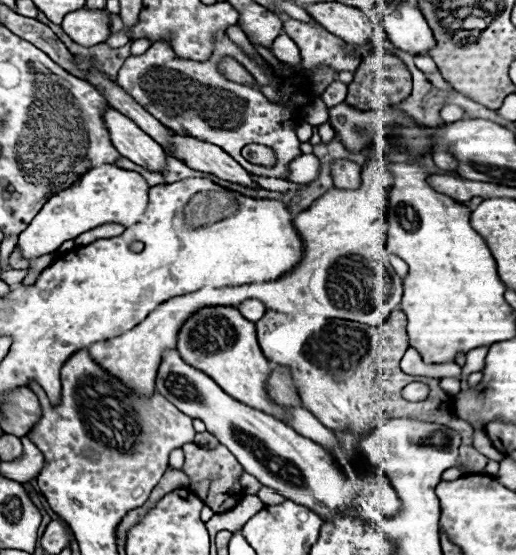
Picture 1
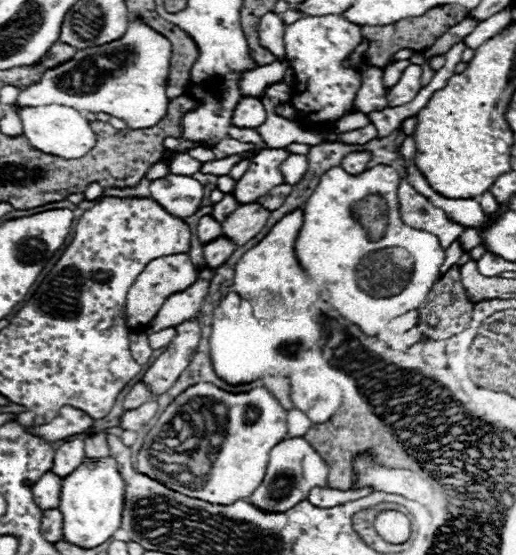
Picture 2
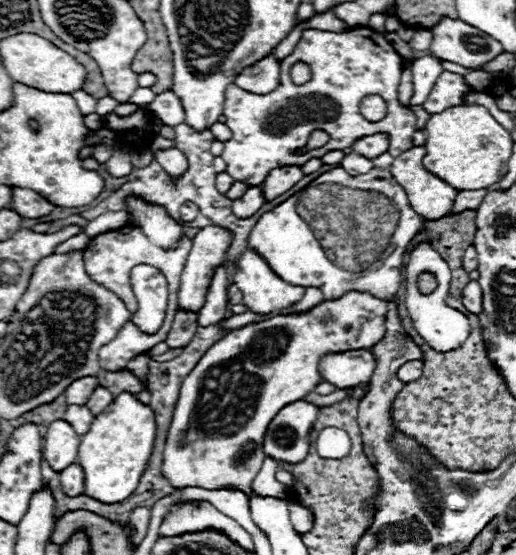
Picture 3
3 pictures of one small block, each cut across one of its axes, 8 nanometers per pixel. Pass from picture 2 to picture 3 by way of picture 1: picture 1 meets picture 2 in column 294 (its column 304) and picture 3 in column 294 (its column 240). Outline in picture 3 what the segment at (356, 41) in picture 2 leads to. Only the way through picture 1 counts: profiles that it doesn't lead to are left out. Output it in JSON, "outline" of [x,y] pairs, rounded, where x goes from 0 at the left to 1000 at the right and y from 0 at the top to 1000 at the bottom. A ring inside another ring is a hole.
{"outline":[[[682,50],[674,58],[632,58],[632,54],[593,54],[574,83],[574,90],[547,112],[547,151],[512,173],[473,166],[457,151],[438,159],[434,213],[450,234],[450,249],[434,256],[430,285],[438,292],[438,310],[453,324],[473,324],[481,335],[504,335],[527,303],[550,295],[578,295],[605,285],[624,285],[640,270],[678,267],[694,249],[721,245],[733,238],[756,241],[756,277],[767,285],[798,267],[798,241],[806,238],[806,209],[791,191],[771,184],[771,151],[779,137],[783,108],[760,86],[760,79],[736,58],[702,58],[721,50]],[[574,112],[601,119],[605,144],[574,155],[562,144],[562,123]],[[733,169],[752,187],[752,205],[744,216],[721,223],[698,205],[698,184],[705,173]],[[609,231],[632,234],[640,252],[632,263],[612,267],[597,277],[570,281],[566,270],[589,267],[597,245]]]}

